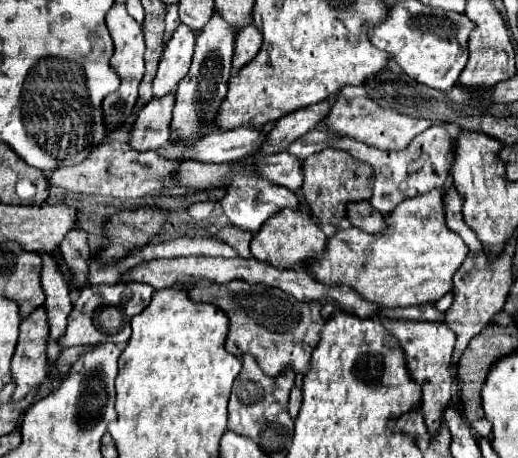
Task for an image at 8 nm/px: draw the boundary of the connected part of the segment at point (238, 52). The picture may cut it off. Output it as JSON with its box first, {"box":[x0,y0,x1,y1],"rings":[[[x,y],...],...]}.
{"box":[232,24,262,70],"rings":[[[250,24],[246,28],[242,28],[236,34],[236,42],[234,42],[234,62],[232,68],[240,70],[244,64],[248,64],[260,50],[262,46],[262,32]]]}

